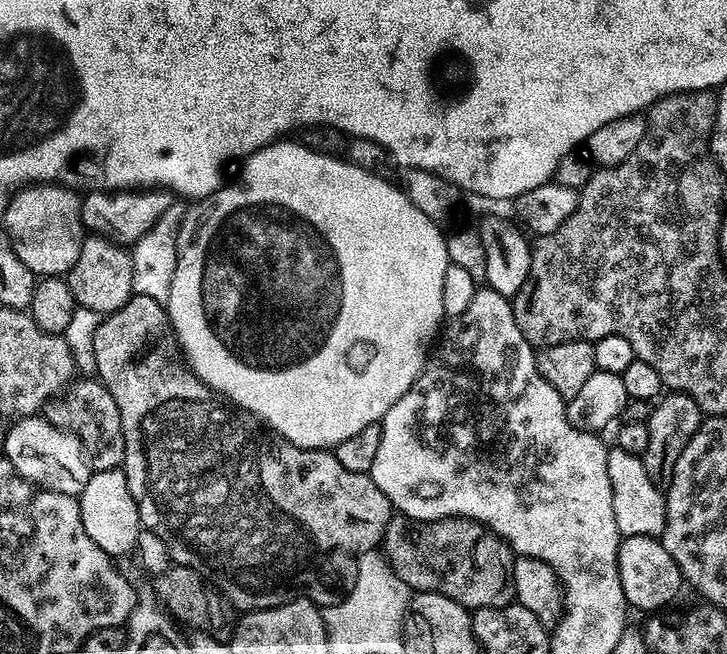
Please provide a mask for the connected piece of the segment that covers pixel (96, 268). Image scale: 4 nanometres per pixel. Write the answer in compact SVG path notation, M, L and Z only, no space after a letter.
M85 235L78 262L74 262L74 266L66 273L66 279L79 307L101 314L115 314L134 296L132 253L125 245L106 236Z

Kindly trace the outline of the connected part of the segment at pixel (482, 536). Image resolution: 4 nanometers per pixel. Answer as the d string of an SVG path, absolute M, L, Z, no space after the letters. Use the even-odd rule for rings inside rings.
M393 515L388 521L388 529L382 533L382 552L398 578L416 592L441 592L469 610L501 608L515 601L514 566L517 557L508 547L508 541L477 520L467 520L464 516L448 516L445 520L412 520L409 516ZM440 532L448 535L448 549L444 553L440 553Z

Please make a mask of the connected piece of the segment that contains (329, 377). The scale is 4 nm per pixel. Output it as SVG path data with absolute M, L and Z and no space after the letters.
M281 138L252 153L251 156L243 161L242 167L244 169L241 170L240 177L233 184L231 182L225 183L215 194L206 196L203 200L195 201L187 209L184 221L180 226L180 232L176 235L177 264L174 266L173 281L170 282L166 315L170 318L172 328L176 331L183 359L203 384L208 385L213 392L231 402L237 409L251 412L257 420L267 425L275 435L283 436L285 440L291 442L291 444L298 445L302 450L332 450L346 438L358 434L358 430L363 430L363 428L371 424L379 424L384 419L386 410L390 410L390 406L394 406L394 402L398 402L398 398L402 398L402 394L406 394L406 390L410 390L410 386L416 381L418 374L424 369L426 363L426 351L424 352L424 348L429 347L428 349L431 349L433 347L434 341L442 328L440 320L443 321L445 319L444 311L442 310L442 278L446 278L446 270L449 265L448 242L445 233L443 231L440 233L441 225L437 221L426 218L426 214L422 214L422 210L418 210L418 206L414 206L414 202L410 202L410 198L406 198L403 188L397 186L393 181L392 185L390 181L383 180L383 175L367 172L366 169L359 168L358 165L349 162L347 159L324 156L321 152L310 150L302 143L293 142L291 144L288 140L291 139Z

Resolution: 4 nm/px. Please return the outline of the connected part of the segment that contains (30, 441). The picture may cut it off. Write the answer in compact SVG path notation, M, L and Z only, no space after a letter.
M40 414L25 416L24 419L15 421L11 427L12 429L4 436L3 455L12 463L16 473L37 489L79 497L84 487L87 486L90 469L88 460L84 457L84 451L80 449L80 443L76 437L70 435L69 432L61 431L60 428L55 428Z

